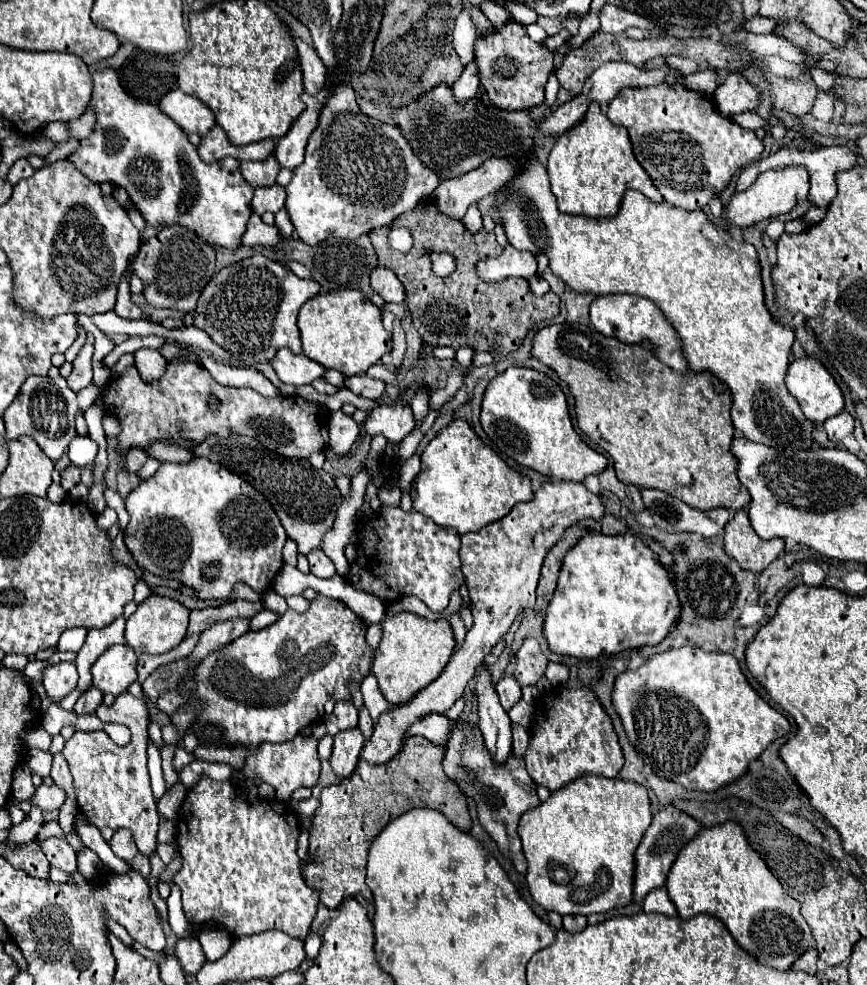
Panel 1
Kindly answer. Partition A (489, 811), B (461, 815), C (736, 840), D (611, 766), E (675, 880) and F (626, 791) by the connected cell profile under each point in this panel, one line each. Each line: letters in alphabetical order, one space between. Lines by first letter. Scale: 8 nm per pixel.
A
B
C E
D
F

